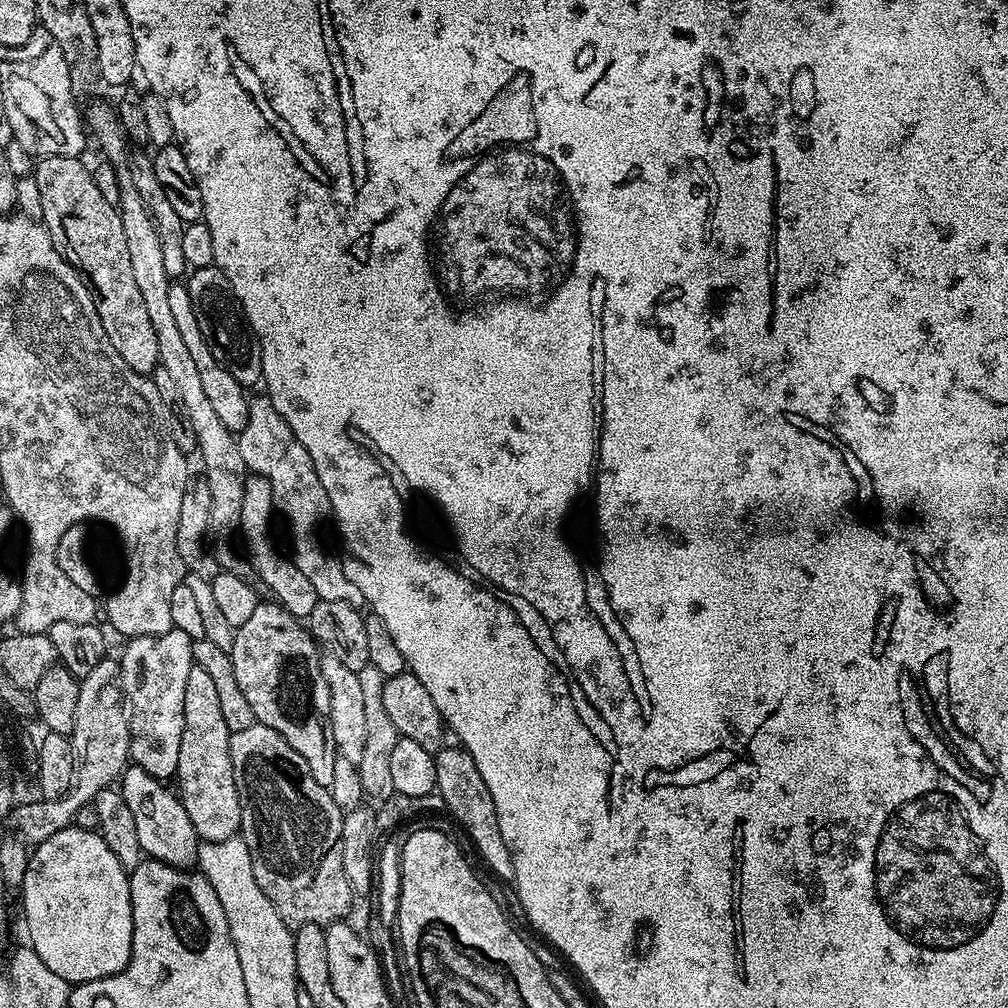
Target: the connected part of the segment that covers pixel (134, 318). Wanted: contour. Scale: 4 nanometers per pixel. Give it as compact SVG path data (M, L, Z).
M41 156L35 161L34 175L38 182L38 191L42 198L42 223L58 254L70 267L75 268L84 277L84 283L92 289L94 306L98 310L98 318L106 330L106 338L122 354L122 362L130 366L130 370L151 374L160 363L158 354L158 337L154 334L154 326L146 311L146 302L142 302L142 293L134 279L130 266L130 254L126 247L126 237L122 231L122 218L117 205L107 200L105 189L98 186L94 172L83 164L80 156Z

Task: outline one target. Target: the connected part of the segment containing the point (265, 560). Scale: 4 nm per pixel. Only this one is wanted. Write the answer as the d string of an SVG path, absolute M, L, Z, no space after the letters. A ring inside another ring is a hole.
M255 474L249 475L242 494L242 514L238 521L240 540L244 543L243 555L252 565L255 579L260 579L272 591L271 599L275 603L285 608L291 616L307 618L310 610L314 610L314 606L321 600L320 595L314 590L314 585L306 579L306 574L298 570L294 561L287 555L280 556L279 550L272 545L272 540L268 537L268 519L271 516L274 516L274 505L270 482Z

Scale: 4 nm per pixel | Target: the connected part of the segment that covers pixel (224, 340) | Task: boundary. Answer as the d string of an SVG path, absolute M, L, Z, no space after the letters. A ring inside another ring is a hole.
M215 266L193 268L187 273L186 287L190 294L190 306L194 306L194 318L198 318L198 330L202 330L206 346L210 346L210 354L218 358L222 370L229 372L234 382L241 384L245 390L252 390L264 379L260 341L244 319L226 274Z

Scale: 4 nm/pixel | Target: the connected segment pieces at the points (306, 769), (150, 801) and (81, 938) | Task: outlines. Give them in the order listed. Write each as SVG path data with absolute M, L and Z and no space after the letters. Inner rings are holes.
M252 724L246 730L230 735L230 762L234 766L234 782L240 799L240 830L250 850L250 862L254 866L254 878L262 886L262 894L274 902L274 910L295 930L307 924L327 926L345 919L352 908L354 893L346 882L346 870L342 870L342 826L344 812L336 805L329 789L318 786L306 758L265 724Z
M135 766L125 768L118 781L118 791L122 798L126 798L126 806L130 806L145 857L188 870L196 864L198 837L190 822L190 814L186 814L186 806L182 806L179 795L168 787L165 781Z
M69 826L58 830L56 834L50 834L42 843L35 845L31 849L28 857L28 869L24 879L22 895L24 895L24 924L28 927L27 943L37 952L38 958L42 960L59 978L67 980L70 985L85 984L91 980L101 980L107 976L118 974L128 964L128 959L132 953L132 903L130 902L130 886L128 885L129 873L114 858L110 846L100 837L99 831L90 828L78 828Z

